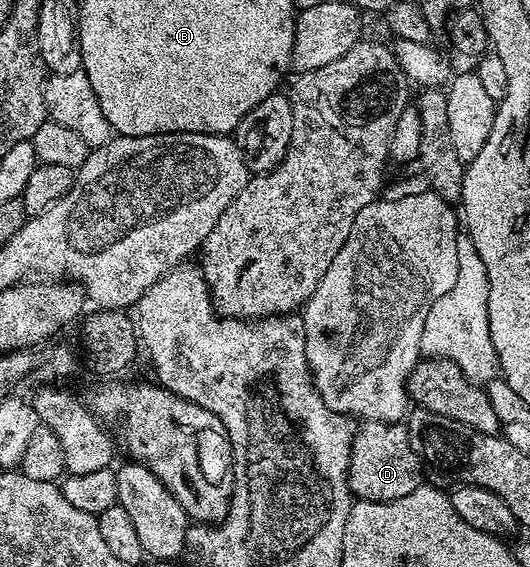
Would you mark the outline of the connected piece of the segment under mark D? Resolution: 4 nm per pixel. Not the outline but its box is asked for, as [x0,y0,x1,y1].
[348,420,424,504]

